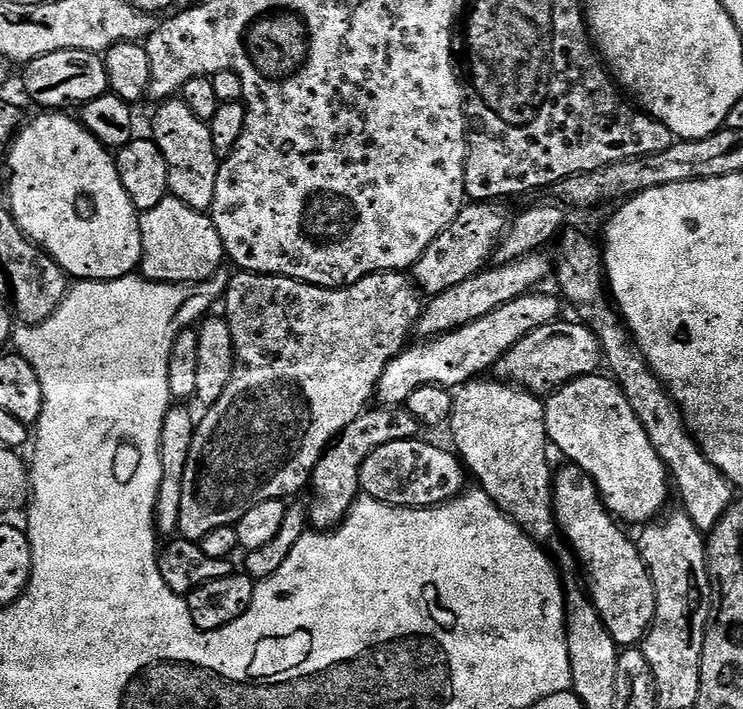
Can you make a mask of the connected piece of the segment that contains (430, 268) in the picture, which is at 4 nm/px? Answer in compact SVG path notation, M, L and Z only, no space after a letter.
M496 202L469 203L456 215L454 222L450 222L450 226L446 226L446 230L442 230L434 242L430 242L414 266L414 280L421 293L433 297L446 290L454 290L458 282L466 282L466 278L474 278L489 267L500 241L504 239L504 233L510 227L510 215L500 206Z

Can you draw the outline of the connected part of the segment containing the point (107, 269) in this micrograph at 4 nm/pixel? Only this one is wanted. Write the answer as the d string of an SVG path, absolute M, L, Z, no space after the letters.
M48 110L40 115L44 116L29 119L21 127L7 153L12 177L8 180L6 195L16 224L33 244L43 248L77 281L117 280L133 275L140 267L142 254L140 216L122 186L113 153L90 135L79 119L71 120L60 110Z

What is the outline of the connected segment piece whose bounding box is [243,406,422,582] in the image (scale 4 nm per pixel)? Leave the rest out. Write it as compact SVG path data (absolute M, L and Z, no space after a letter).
M379 406L363 412L333 443L332 447L321 456L316 468L312 471L310 481L310 493L312 492L312 509L307 512L300 504L292 504L289 507L285 520L282 521L282 530L270 542L270 546L262 546L262 550L247 553L243 558L243 571L251 576L253 581L259 582L270 578L290 558L290 550L298 546L298 542L304 536L309 527L308 516L312 519L311 527L316 530L335 530L343 524L349 512L352 511L358 497L361 495L360 471L364 465L364 459L374 450L386 446L395 440L414 440L421 435L422 425L414 418L404 406Z

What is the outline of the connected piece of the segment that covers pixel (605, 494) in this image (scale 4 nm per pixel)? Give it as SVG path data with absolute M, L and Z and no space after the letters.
M604 374L579 376L578 379L563 384L551 393L547 397L544 409L551 447L555 451L557 448L565 456L565 461L578 465L596 483L600 499L604 501L613 517L621 521L629 520L630 523L636 524L635 526L643 526L657 519L665 511L668 488L670 492L668 470L660 455L654 450L638 414L634 414L630 402L626 402L626 394L615 379Z

